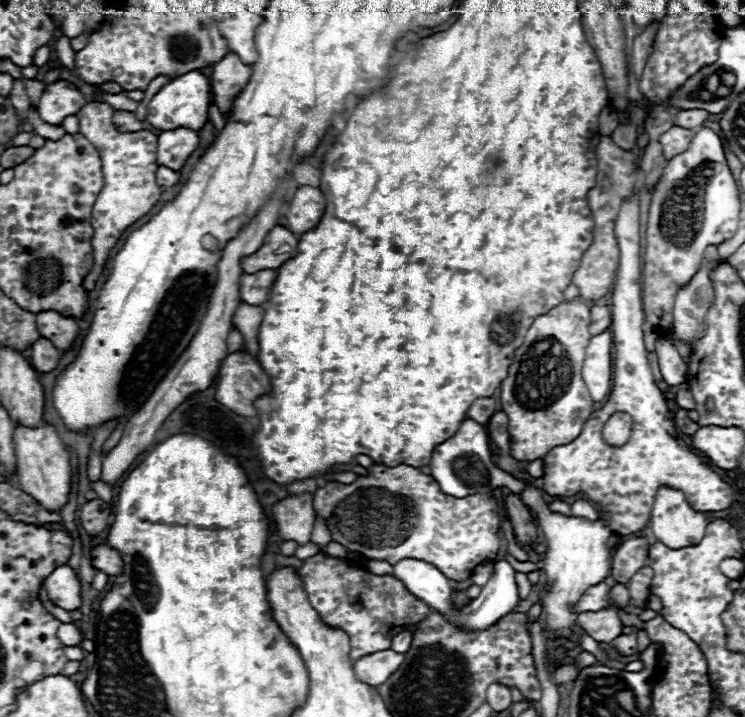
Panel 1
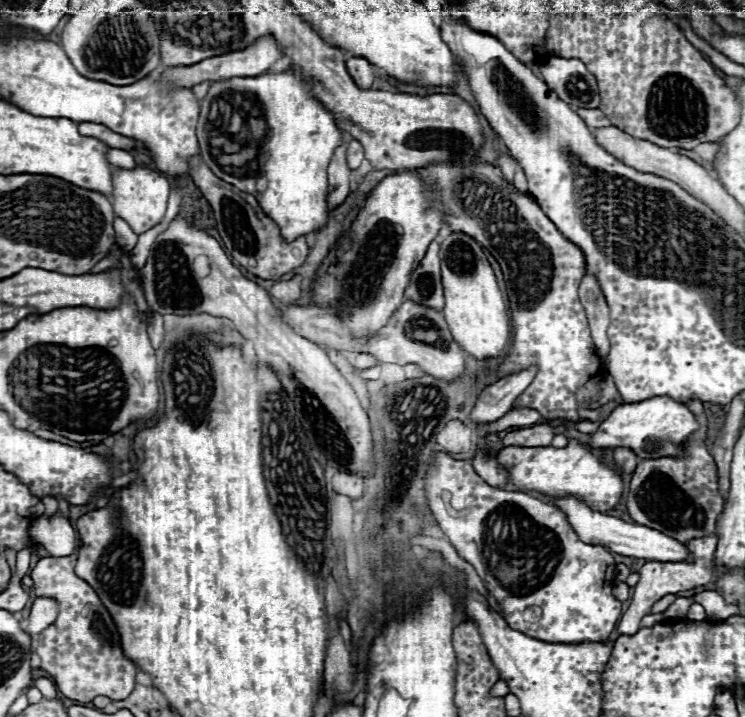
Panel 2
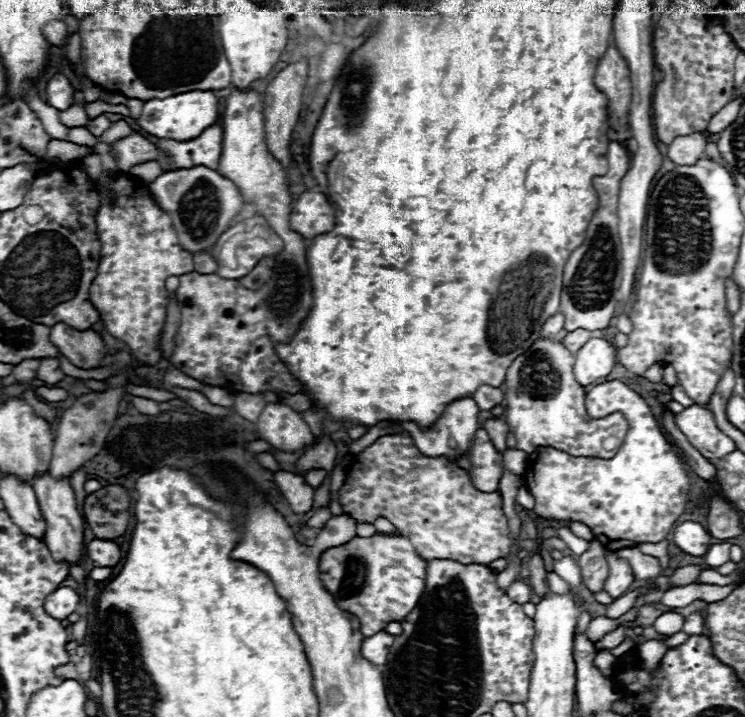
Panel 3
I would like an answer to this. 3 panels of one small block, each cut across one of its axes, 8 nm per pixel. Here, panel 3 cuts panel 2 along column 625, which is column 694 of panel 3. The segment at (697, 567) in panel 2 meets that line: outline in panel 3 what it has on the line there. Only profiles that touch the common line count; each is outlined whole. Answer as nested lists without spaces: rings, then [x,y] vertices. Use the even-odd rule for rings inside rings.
[[[698,612],[690,614],[690,616],[686,618],[684,626],[682,626],[682,632],[688,634],[688,636],[692,636],[692,634],[702,634],[702,632],[704,632],[704,618],[702,618]]]

